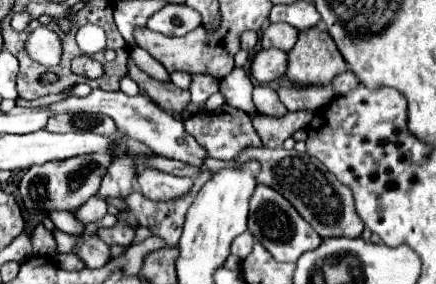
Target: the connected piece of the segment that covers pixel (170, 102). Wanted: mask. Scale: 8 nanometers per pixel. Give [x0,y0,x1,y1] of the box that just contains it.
[129,58,191,114]

